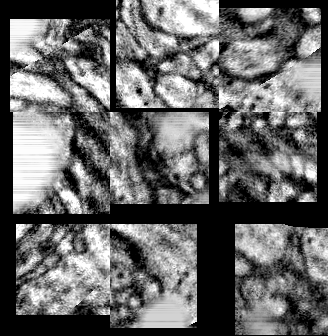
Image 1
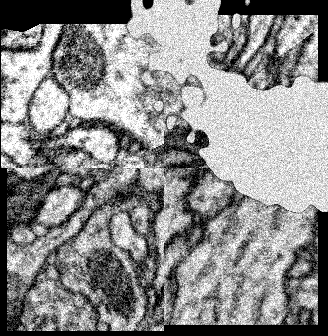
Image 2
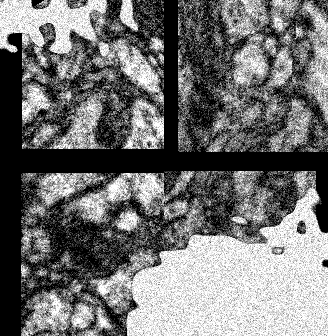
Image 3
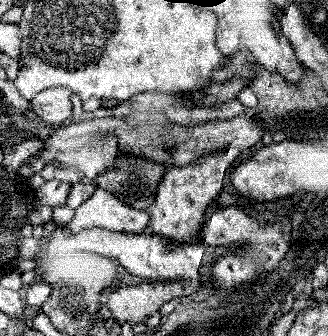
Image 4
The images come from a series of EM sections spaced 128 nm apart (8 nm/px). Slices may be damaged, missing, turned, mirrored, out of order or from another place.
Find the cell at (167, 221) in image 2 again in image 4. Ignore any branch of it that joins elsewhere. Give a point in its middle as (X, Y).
(183, 194)

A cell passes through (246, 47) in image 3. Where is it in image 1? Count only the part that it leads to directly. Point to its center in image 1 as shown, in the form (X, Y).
(179, 92)

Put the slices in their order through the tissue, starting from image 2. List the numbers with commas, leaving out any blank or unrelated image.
2, 4, 3, 1

